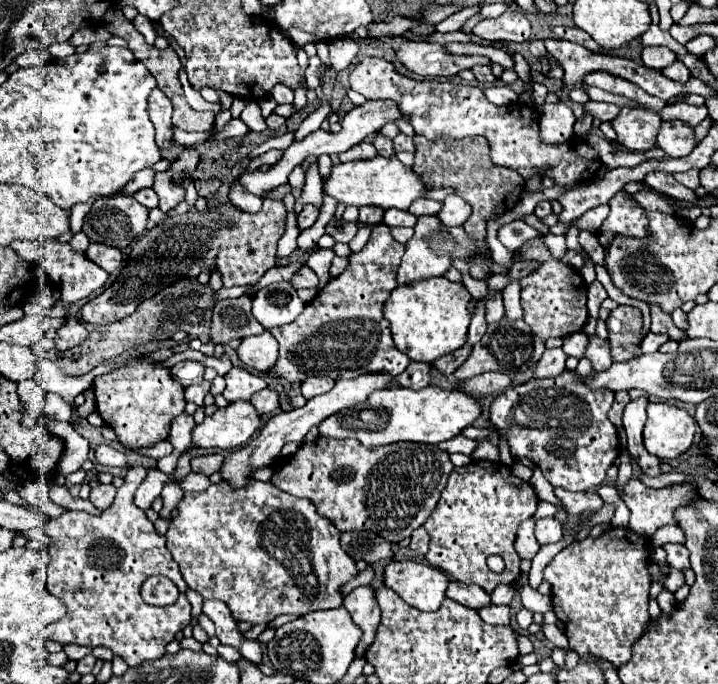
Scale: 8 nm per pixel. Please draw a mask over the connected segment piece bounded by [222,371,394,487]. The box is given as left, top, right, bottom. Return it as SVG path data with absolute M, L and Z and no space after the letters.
M380 371L380 373L364 373L364 375L358 375L354 379L336 379L336 385L326 393L326 395L318 395L318 397L312 397L306 401L304 407L298 407L298 409L292 409L292 411L280 411L278 415L270 417L266 427L262 429L262 433L250 441L246 447L226 455L224 459L224 465L222 465L222 475L224 479L234 485L234 487L244 487L246 479L250 477L250 471L256 469L256 467L264 467L264 465L272 465L276 463L276 459L280 457L280 449L284 443L288 441L296 441L296 443L302 443L306 433L318 425L322 419L342 411L342 409L348 409L348 407L354 407L358 403L362 403L372 391L378 391L378 389L386 389L388 385L392 385L392 379L390 373L386 371Z

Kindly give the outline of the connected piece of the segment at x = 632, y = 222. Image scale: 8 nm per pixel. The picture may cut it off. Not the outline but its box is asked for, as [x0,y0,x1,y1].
[598,191,646,245]

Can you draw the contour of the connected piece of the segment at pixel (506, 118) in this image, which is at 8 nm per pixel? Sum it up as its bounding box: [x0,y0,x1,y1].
[348,57,602,183]

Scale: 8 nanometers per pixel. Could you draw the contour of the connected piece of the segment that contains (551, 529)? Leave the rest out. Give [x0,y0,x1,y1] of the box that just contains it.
[536,519,562,545]

